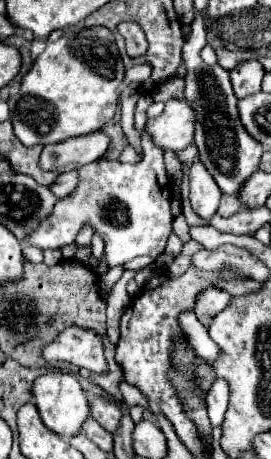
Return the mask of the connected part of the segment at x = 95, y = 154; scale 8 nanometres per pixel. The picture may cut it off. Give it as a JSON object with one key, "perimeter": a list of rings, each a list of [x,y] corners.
{"perimeter":[[[92,132],[60,144],[48,144],[40,154],[40,168],[54,170],[58,174],[78,170],[80,166],[102,158],[108,142],[110,138],[104,132]]]}

